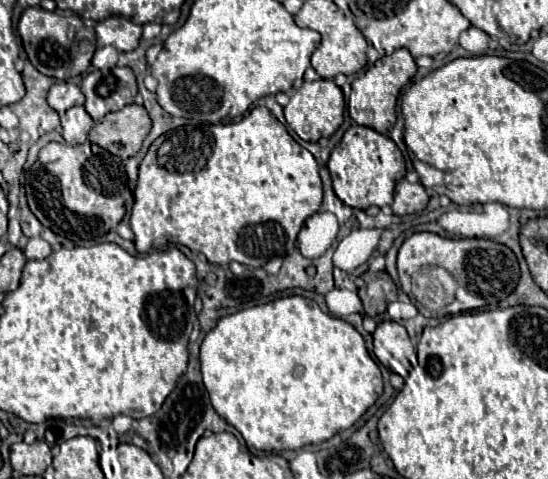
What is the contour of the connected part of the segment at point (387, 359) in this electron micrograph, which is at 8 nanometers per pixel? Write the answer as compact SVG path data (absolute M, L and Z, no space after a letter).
M384 320L372 333L373 352L379 363L406 378L409 371L402 361L416 359L415 346L408 338L408 332L402 324L394 320Z

